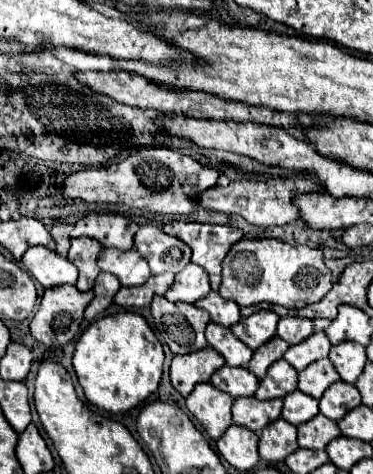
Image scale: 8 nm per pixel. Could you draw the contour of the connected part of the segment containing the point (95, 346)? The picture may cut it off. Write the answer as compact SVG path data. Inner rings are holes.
M121 311L101 317L85 329L75 345L73 367L89 403L109 413L123 413L157 389L163 367L163 347L145 317L133 311Z

